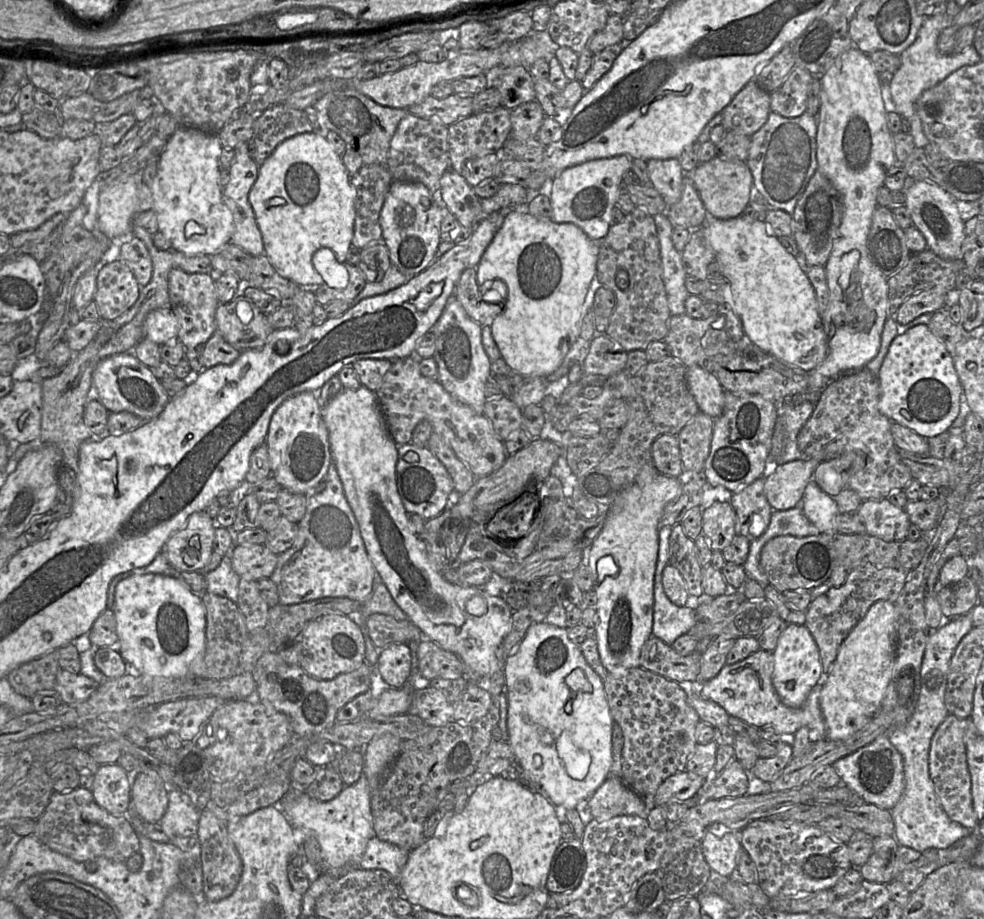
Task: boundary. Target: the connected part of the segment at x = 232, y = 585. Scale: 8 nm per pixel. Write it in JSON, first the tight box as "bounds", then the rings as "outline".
{"bounds":[204,555,240,604],"outline":[[[230,555],[223,556],[219,566],[204,575],[207,593],[226,597],[237,604],[240,576],[233,570]]]}

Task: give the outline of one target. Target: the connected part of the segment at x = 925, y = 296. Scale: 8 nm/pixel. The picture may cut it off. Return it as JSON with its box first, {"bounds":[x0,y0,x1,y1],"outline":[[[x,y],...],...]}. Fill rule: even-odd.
{"bounds":[895,290,946,326],"outline":[[[936,290],[918,292],[906,299],[898,309],[895,321],[899,326],[906,325],[925,313],[934,313],[946,308],[946,295]]]}

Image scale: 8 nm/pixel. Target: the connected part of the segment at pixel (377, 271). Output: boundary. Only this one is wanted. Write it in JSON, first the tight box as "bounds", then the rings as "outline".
{"bounds":[357,241,391,282],"outline":[[[378,241],[361,250],[357,266],[367,282],[379,282],[391,265],[387,246],[383,241]]]}

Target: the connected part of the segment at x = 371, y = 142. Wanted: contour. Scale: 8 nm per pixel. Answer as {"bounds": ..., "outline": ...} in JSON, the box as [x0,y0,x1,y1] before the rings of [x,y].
{"bounds":[313,89,407,166],"outline":[[[342,89],[323,95],[313,105],[320,125],[320,135],[326,138],[328,131],[337,133],[347,148],[355,150],[364,164],[387,166],[390,141],[399,122],[407,115],[407,109],[379,105],[355,89]]]}

